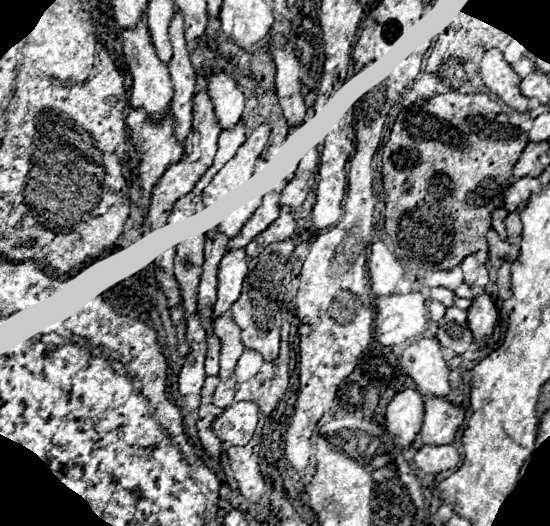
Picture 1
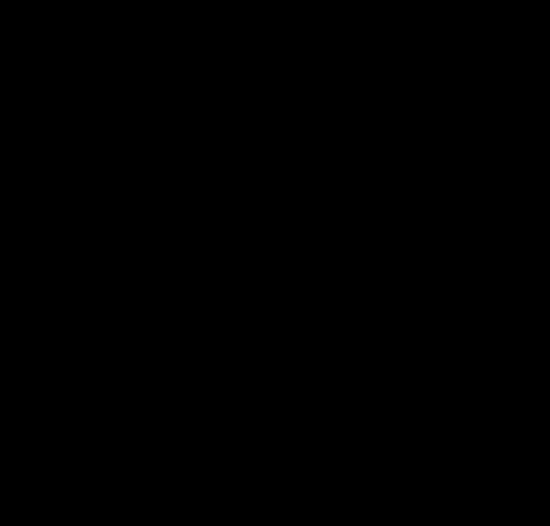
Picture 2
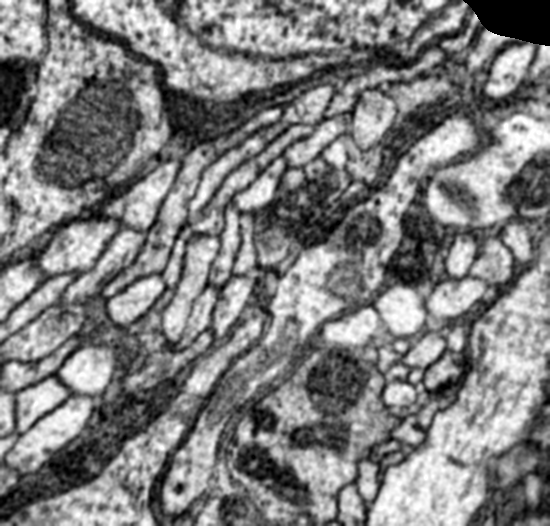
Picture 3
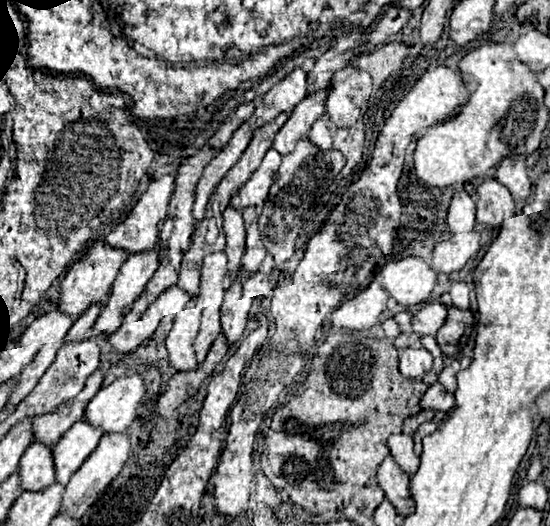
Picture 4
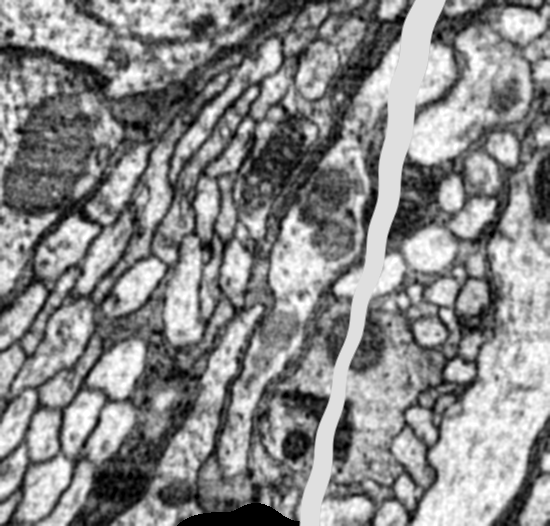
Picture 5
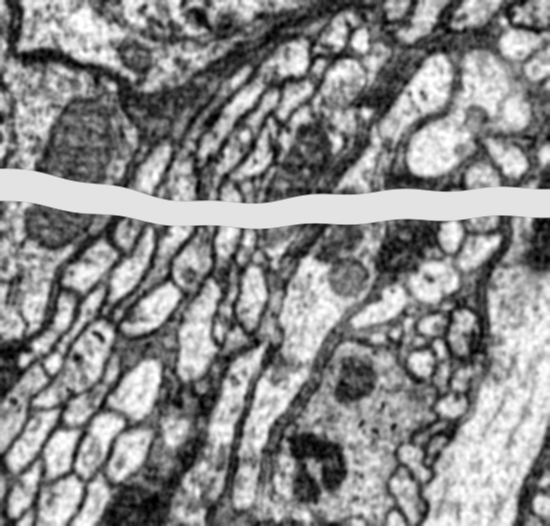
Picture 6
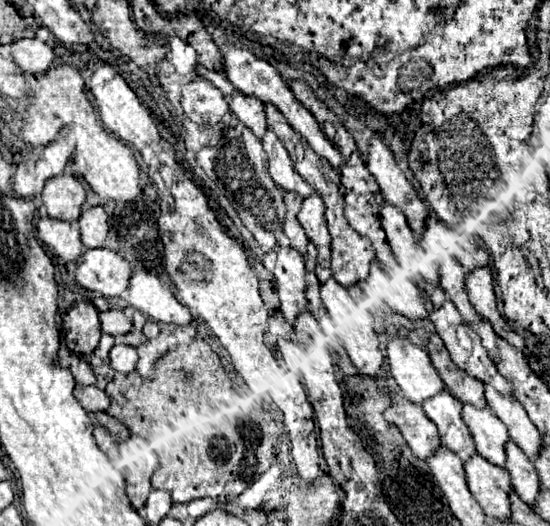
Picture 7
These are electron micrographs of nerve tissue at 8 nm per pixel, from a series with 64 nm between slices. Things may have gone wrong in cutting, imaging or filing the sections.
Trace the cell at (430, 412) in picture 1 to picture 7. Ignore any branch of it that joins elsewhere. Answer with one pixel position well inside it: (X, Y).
(62, 197)

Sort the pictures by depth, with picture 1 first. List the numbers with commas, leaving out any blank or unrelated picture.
1, 3, 4, 5, 6, 7

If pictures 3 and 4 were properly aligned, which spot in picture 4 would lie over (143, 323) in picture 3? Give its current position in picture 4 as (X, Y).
(151, 354)

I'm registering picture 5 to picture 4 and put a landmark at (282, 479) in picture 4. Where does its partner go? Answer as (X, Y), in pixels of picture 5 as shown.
(283, 450)

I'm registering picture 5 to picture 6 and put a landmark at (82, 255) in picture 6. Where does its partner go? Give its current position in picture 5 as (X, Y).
(63, 222)

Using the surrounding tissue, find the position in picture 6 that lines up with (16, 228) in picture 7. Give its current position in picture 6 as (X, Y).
(527, 236)

